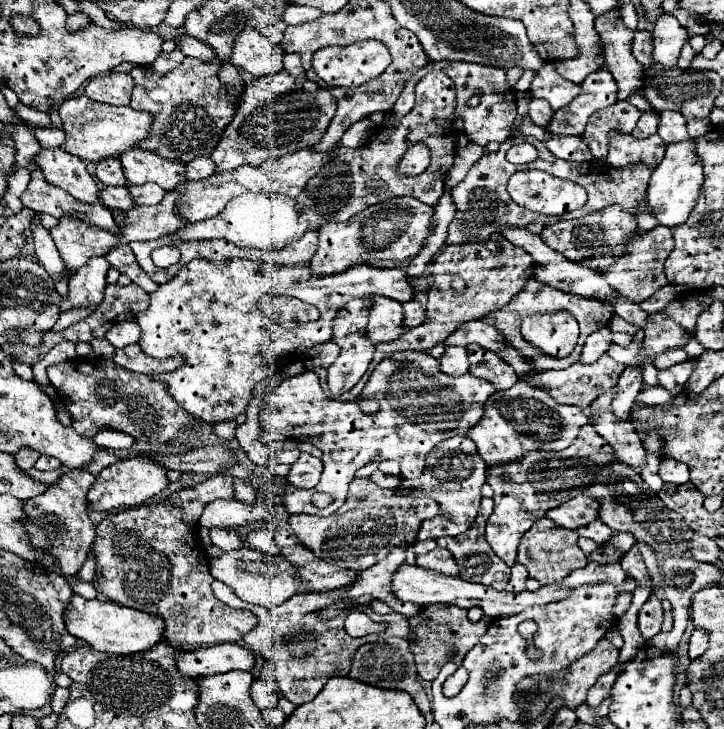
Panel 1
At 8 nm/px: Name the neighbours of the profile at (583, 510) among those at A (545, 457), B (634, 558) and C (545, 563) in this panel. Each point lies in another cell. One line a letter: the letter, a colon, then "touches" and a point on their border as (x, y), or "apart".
A: touches (549, 509)
B: apart
C: touches (560, 525)

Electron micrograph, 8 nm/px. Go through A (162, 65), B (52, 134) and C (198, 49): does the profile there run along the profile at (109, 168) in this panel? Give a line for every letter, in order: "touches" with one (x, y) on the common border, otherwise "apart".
A: apart
B: apart
C: apart

